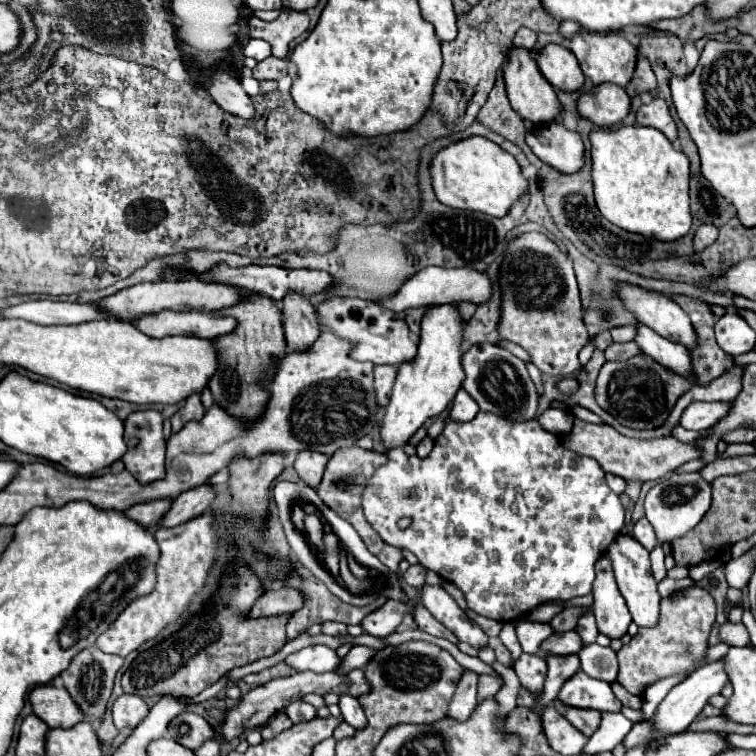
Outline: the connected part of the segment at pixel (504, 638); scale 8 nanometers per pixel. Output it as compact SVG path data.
M505 623L503 625L503 629L501 629L501 633L499 633L499 639L501 639L501 643L509 649L509 653L511 653L511 667L513 667L513 663L519 659L519 655L523 653L521 651L521 645L519 645L519 641L517 641L517 635L515 635L515 625L513 623Z

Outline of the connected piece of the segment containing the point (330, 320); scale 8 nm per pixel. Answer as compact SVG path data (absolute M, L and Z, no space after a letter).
M333 297L319 305L317 315L327 331L333 331L335 335L349 339L353 343L351 357L357 361L371 361L373 365L397 367L401 363L413 361L417 355L417 343L413 343L405 319L401 315L395 315L389 309L383 309L373 301Z

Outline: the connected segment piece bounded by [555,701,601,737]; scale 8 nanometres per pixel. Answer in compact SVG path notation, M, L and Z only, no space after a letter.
M555 701L555 709L565 715L567 721L571 721L579 731L583 731L583 735L591 737L599 723L601 723L601 713L599 711L591 711L591 709L575 709L575 707L565 707L561 701Z

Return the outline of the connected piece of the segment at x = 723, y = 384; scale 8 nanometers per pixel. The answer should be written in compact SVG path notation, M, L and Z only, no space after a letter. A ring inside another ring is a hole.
M735 365L733 369L725 371L725 375L713 379L707 385L695 385L691 387L675 405L675 409L671 411L669 419L665 421L667 425L673 425L681 413L685 411L687 405L691 405L693 401L733 401L739 391L741 391L741 377L743 377L743 365Z

